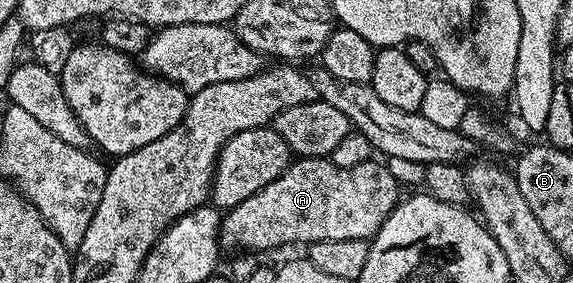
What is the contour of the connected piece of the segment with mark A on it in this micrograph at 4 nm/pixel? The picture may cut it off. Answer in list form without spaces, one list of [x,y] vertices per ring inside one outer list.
[[[298,157],[291,160],[287,169],[283,171],[278,179],[273,179],[262,190],[256,191],[248,199],[244,199],[238,206],[232,206],[225,210],[220,226],[220,245],[223,250],[231,251],[259,251],[258,249],[278,249],[281,245],[302,245],[309,247],[314,241],[323,241],[324,239],[370,239],[375,233],[380,231],[384,219],[388,219],[391,211],[398,206],[400,194],[398,194],[398,181],[381,165],[378,161],[358,161],[355,165],[337,165],[334,159],[330,157]]]

